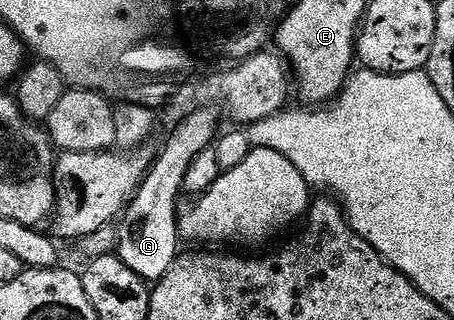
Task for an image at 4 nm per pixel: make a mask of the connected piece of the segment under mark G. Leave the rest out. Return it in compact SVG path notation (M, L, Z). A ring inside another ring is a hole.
M199 108L171 127L172 135L169 136L164 151L155 155L148 175L144 177L144 181L136 189L136 194L118 219L120 231L117 229L114 234L115 253L122 260L122 264L130 268L130 272L134 272L149 284L155 284L162 276L166 276L166 272L181 253L182 239L176 205L180 198L182 199L186 171L194 161L194 156L209 149L218 137L215 113L217 114L217 111L212 108Z

